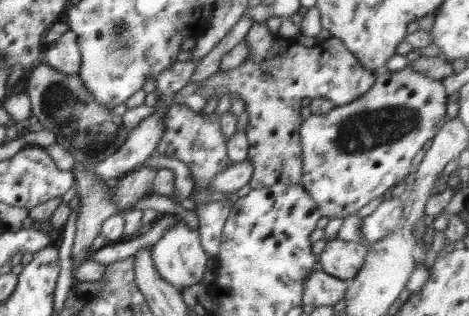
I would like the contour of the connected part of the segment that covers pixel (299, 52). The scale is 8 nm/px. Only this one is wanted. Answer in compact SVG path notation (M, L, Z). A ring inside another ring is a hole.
M266 22L256 23L246 34L249 55L247 59L236 69L226 72L219 71L206 80L197 88L209 101L210 93L216 93L221 98L223 93L230 91L232 102L243 99L248 113L248 125L246 136L250 150L248 161L252 161L254 172L248 180L252 189L272 186L276 183L300 185L302 182L302 146L300 144L300 125L304 118L300 116L301 100L305 98L324 98L336 105L346 105L360 99L376 82L377 73L366 69L358 57L348 50L346 46L335 37L320 41L314 47L301 46L295 39L286 39L274 36L269 31Z

